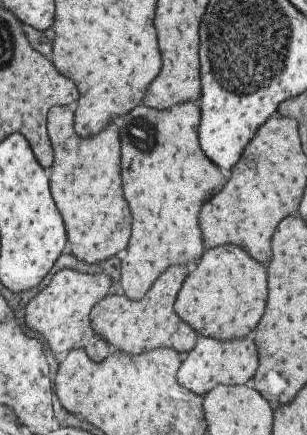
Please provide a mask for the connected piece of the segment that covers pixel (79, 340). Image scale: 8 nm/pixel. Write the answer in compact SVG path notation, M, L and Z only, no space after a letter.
M59 270L51 276L49 284L39 290L25 305L25 326L37 332L47 346L51 348L51 354L57 362L63 362L67 352L71 348L85 350L87 356L91 356L95 362L103 360L109 354L109 346L101 336L97 336L91 330L88 314L91 308L103 300L110 292L110 278L107 274L81 274L75 270Z

